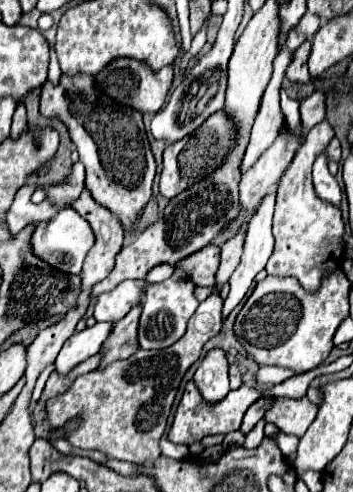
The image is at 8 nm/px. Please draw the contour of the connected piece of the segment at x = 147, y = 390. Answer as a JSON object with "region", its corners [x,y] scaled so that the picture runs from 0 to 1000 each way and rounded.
{"region":[[[686,455],[674,472],[629,496],[606,593],[564,618],[533,652],[527,679],[493,703],[476,703],[465,711],[391,711],[374,728],[334,732],[289,756],[266,752],[238,764],[221,764],[187,801],[136,813],[130,829],[147,870],[170,870],[187,862],[187,854],[210,850],[215,841],[232,841],[227,870],[193,882],[193,894],[215,911],[283,915],[312,931],[380,943],[408,943],[414,935],[442,935],[453,927],[448,894],[465,882],[470,854],[493,805],[504,797],[510,772],[521,756],[561,732],[575,701],[629,669],[635,610],[623,604],[623,585],[646,573],[686,524],[697,461],[697,455]]]}

